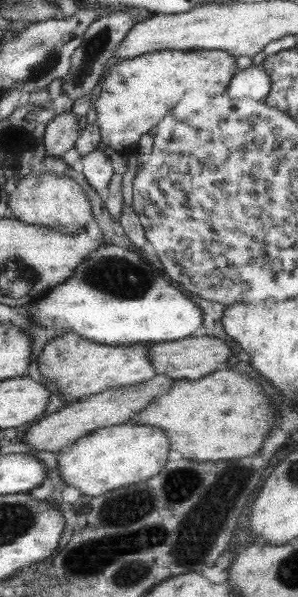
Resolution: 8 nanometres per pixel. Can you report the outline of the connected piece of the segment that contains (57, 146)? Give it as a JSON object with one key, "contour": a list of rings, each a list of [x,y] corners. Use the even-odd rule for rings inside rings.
{"contour":[[[73,112],[57,115],[49,123],[43,138],[47,153],[53,157],[63,157],[69,150],[76,148],[81,131],[79,118]]]}

